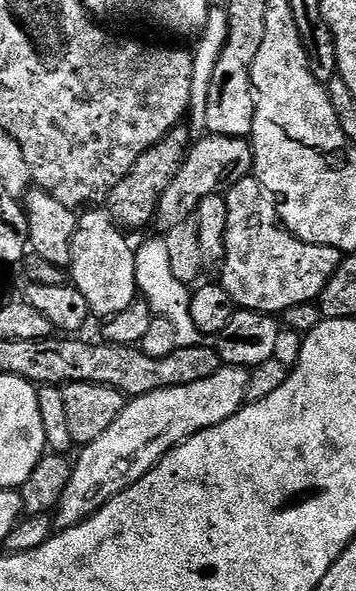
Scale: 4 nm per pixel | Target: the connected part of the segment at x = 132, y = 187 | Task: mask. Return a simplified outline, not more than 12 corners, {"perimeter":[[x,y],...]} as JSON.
{"perimeter":[[179,124],[136,160],[106,197],[119,230],[155,221],[191,131]]}

